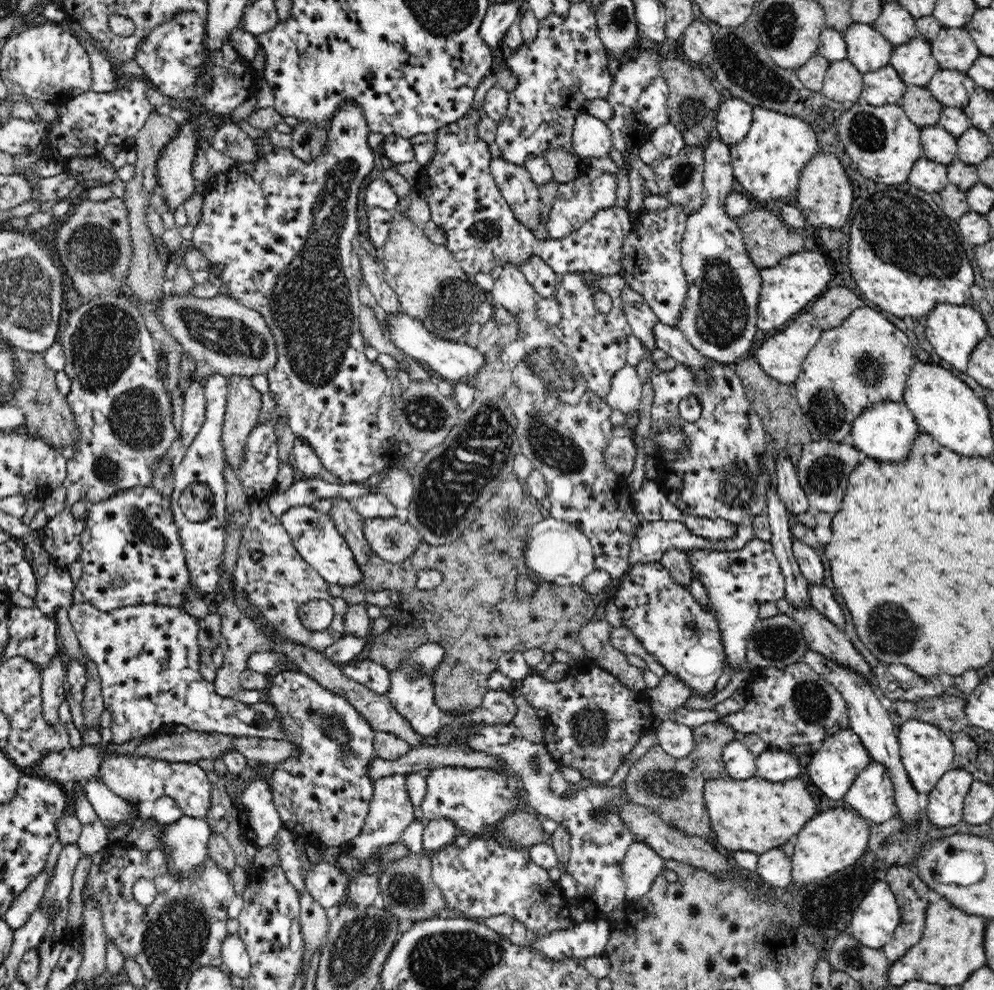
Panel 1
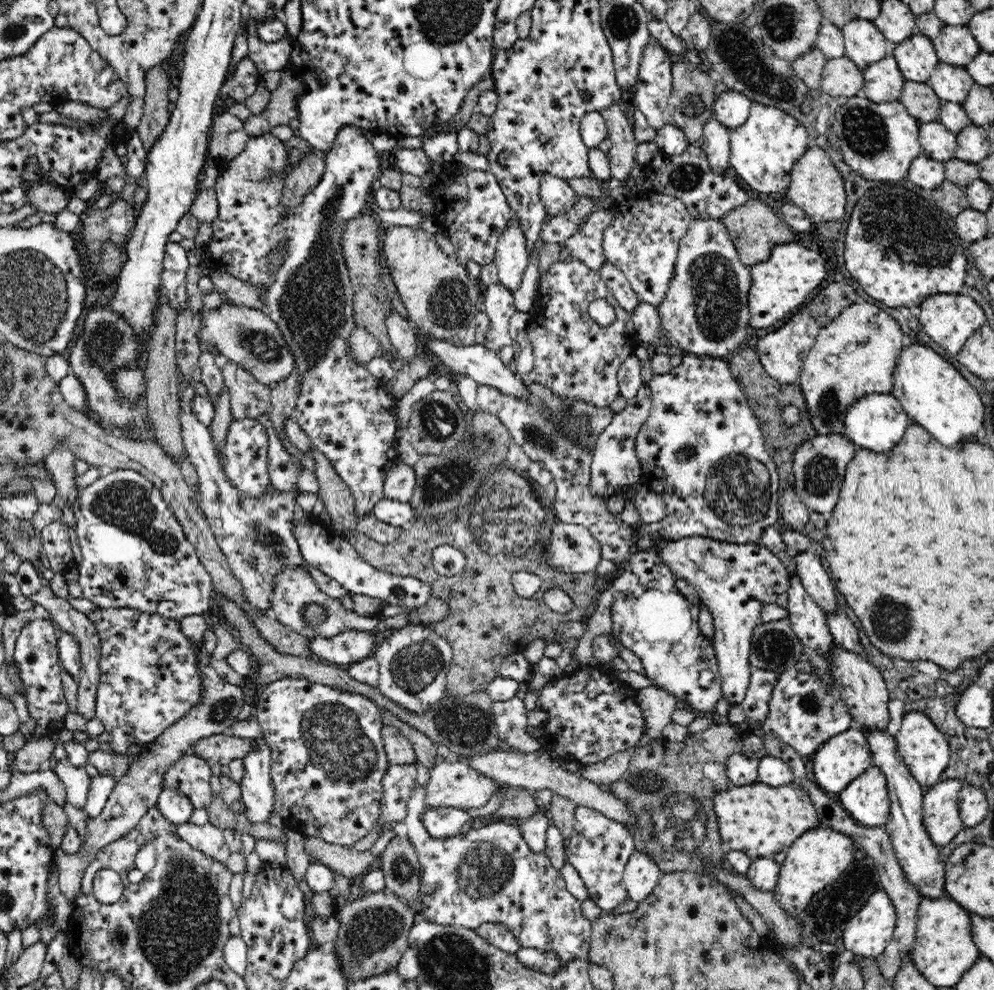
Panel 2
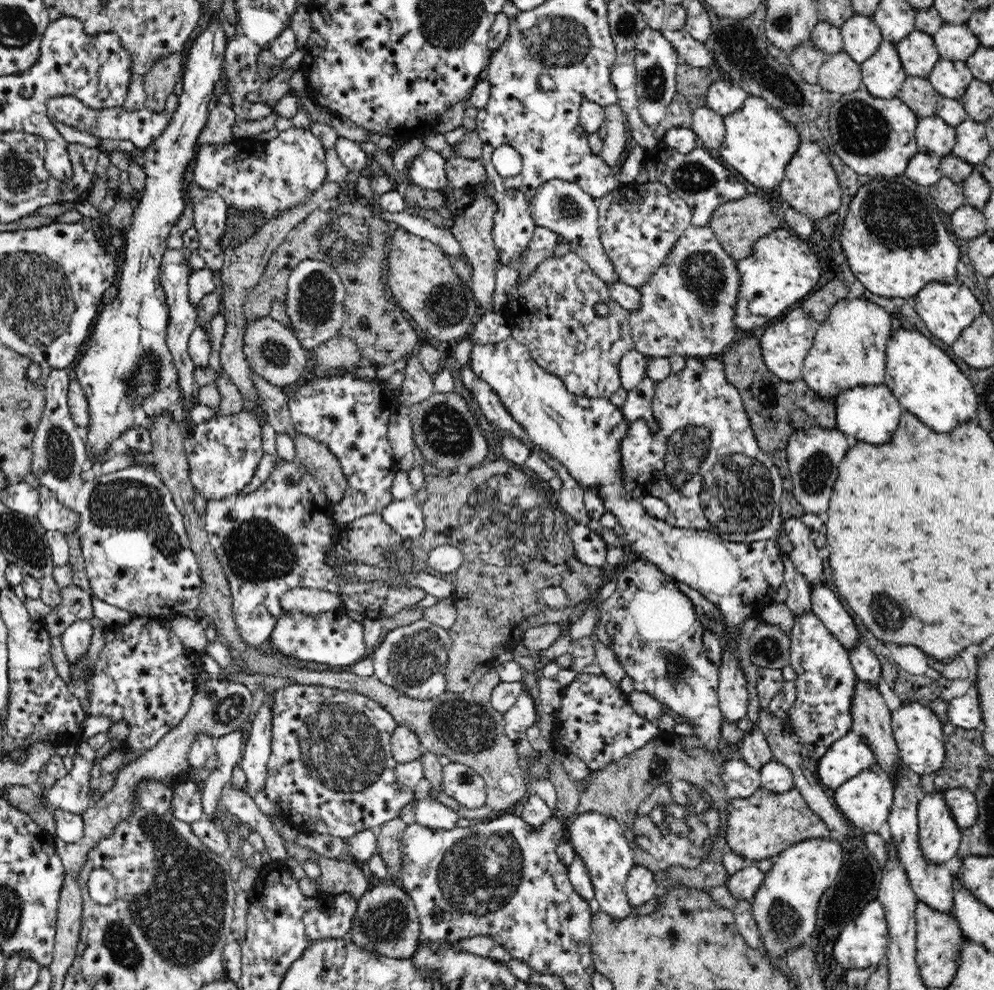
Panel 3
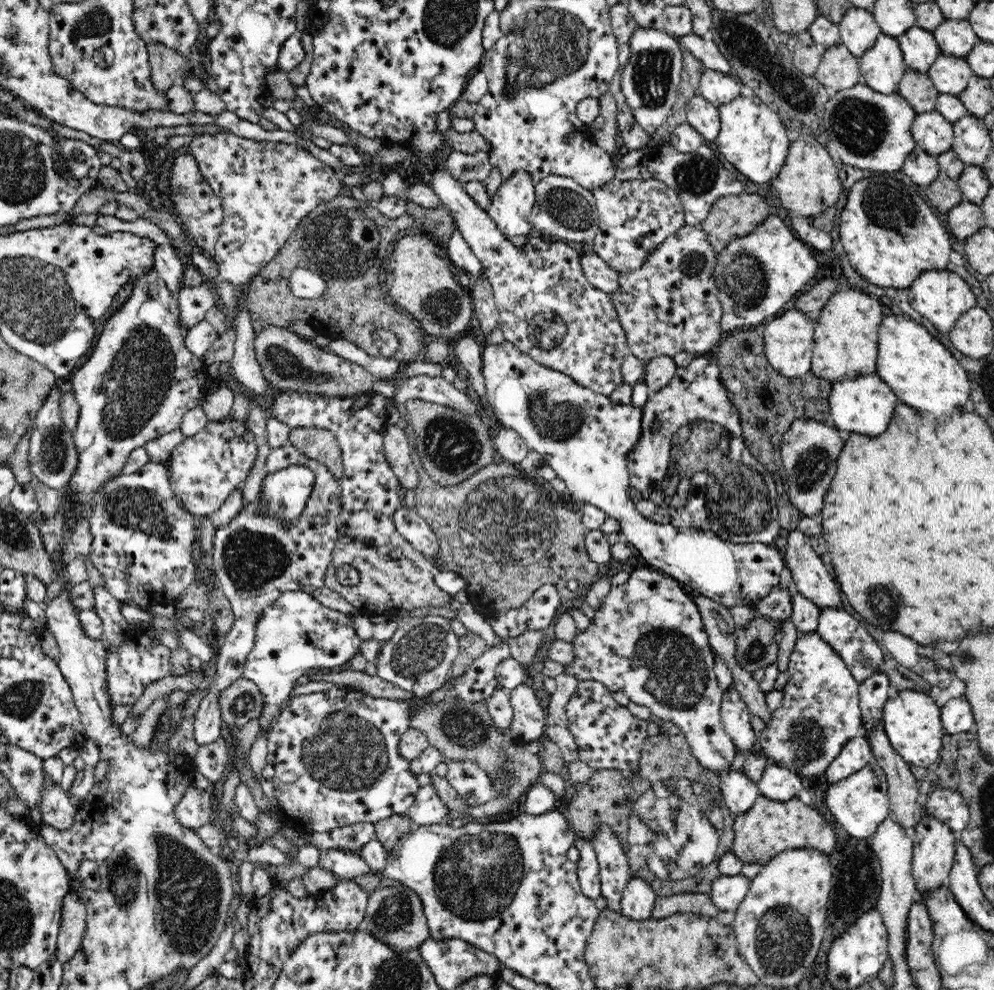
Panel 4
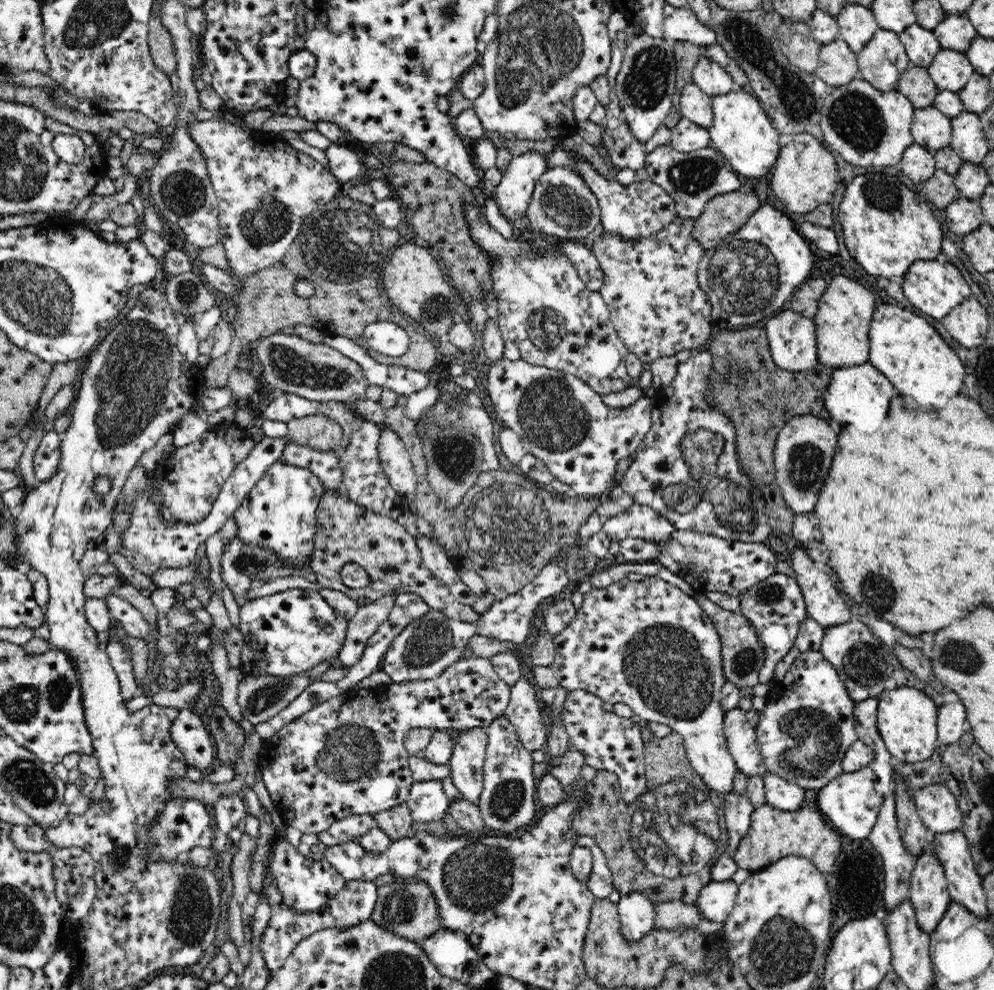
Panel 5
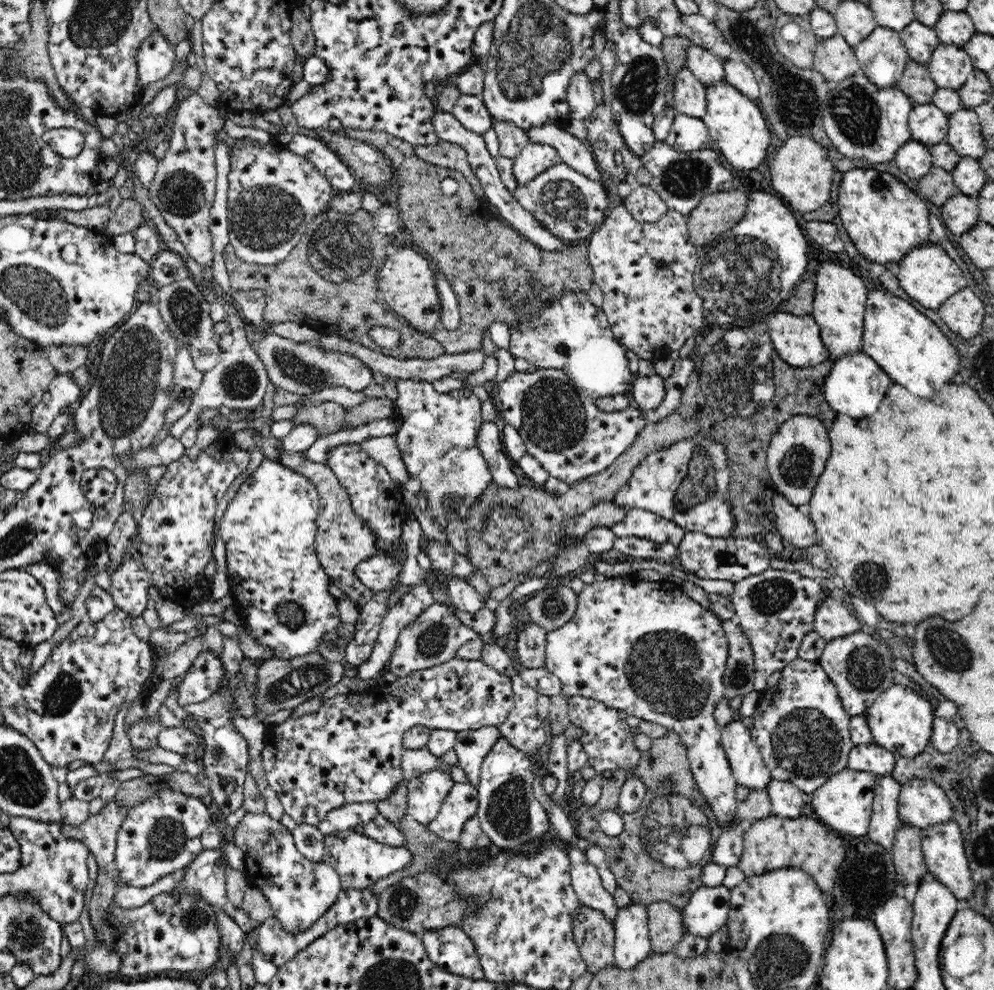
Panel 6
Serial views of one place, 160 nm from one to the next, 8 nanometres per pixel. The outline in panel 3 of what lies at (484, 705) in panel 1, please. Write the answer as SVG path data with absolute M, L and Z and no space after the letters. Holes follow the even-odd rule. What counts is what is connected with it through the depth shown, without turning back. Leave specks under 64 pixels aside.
M528 691L518 696L514 706L504 712L502 718L504 719L504 736L515 743L527 738L526 730L536 720L536 706Z

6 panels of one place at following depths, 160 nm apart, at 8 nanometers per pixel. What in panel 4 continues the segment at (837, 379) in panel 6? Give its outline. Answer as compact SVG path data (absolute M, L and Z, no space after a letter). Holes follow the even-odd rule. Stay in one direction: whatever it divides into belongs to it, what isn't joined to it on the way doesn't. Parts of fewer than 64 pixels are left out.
M878 373L858 375L832 383L829 396L829 409L833 426L846 436L851 433L878 436L892 420L894 409L900 404L899 398Z

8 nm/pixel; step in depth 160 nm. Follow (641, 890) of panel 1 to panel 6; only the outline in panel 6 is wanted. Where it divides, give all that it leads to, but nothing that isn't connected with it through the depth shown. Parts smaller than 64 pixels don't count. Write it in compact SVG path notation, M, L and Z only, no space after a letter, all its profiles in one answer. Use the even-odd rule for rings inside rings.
M630 902L624 907L618 908L615 923L615 965L622 970L634 968L642 960L652 954L651 938L648 928L647 907L638 903Z

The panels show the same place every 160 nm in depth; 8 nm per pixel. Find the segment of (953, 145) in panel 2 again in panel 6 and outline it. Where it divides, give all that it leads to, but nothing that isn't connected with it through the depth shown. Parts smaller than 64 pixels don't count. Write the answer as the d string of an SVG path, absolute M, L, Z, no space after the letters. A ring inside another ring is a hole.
M935 104L914 105L909 115L911 138L926 147L946 142L949 131L949 116Z

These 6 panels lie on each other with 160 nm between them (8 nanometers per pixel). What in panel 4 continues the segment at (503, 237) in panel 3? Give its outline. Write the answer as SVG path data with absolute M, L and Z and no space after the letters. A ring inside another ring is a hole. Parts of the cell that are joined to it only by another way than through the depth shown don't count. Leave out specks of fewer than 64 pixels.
M518 171L508 180L504 181L496 194L491 198L491 203L486 208L491 220L509 241L516 236L531 236L534 233L529 217L535 202L535 184L526 171Z

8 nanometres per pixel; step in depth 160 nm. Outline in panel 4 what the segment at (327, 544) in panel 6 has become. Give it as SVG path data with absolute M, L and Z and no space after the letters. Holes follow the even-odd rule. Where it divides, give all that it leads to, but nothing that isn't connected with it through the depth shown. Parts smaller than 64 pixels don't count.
M342 511L338 516L338 534L340 540L336 542L332 552L333 560L326 570L326 578L324 585L335 592L338 592L342 598L350 605L353 605L362 615L368 617L375 614L397 612L421 608L421 607L446 607L450 602L451 595L447 594L436 586L434 576L434 563L430 559L426 559L424 554L416 550L397 530L394 526L392 517L376 511L358 511L349 513ZM343 566L352 566L360 576L358 585L354 587L344 587L338 581L338 569Z

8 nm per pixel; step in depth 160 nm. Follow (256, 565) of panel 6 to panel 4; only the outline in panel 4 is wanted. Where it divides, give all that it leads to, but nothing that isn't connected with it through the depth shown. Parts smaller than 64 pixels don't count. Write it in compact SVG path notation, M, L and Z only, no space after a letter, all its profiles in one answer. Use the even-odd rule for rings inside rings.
M292 465L266 475L261 484L261 500L269 512L283 520L298 520L314 486L314 473L308 467ZM286 592L282 594L280 598L278 598L277 602L274 602L273 606L270 606L268 610L264 610L259 616L260 620L258 620L258 626L256 626L256 644L254 648L247 654L247 659L244 664L243 676L248 680L254 682L254 684L258 685L258 688L261 691L261 696L263 697L263 710L261 711L260 716L258 716L257 721L260 728L258 728L258 737L267 738L269 732L271 731L271 722L280 714L281 707L283 703L290 697L292 689L295 687L294 682L296 682L297 678L300 678L302 674L306 674L306 670L329 670L330 668L339 667L347 667L349 660L358 652L360 652L361 639L358 637L356 630L353 626L354 617L337 612L336 610L331 610L326 606L320 604L318 600L315 600L310 593L306 592Z

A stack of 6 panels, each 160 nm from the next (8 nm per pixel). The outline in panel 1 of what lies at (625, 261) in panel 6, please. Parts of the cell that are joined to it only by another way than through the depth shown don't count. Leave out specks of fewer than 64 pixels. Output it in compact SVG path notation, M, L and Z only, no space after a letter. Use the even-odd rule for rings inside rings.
M720 139L703 147L705 169L703 172L704 202L692 213L687 221L686 231L681 242L681 265L688 279L685 307L679 318L678 328L690 344L711 362L733 367L750 351L754 336L758 332L758 301L762 288L761 274L746 250L741 229L736 220L725 211L725 202L734 186L733 167L729 147Z

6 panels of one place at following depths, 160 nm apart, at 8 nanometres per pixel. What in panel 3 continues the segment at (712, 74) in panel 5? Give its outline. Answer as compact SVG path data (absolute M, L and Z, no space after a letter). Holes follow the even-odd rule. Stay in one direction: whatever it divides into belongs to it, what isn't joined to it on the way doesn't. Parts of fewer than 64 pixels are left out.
M717 80L707 92L706 107L726 118L734 114L736 110L740 110L749 98L749 94L733 82Z

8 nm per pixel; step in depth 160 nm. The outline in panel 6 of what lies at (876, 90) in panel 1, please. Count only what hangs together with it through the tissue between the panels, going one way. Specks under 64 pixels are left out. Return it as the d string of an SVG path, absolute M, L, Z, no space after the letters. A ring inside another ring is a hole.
M876 27L868 38L853 49L856 57L858 57L860 72L867 76L871 84L880 89L895 87L899 80L902 79L907 62L911 60L906 47L901 41L900 33L886 27Z

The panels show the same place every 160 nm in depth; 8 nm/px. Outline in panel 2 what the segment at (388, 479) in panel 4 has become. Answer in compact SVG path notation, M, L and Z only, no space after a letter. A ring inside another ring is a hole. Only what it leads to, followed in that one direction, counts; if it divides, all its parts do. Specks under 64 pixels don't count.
M345 125L326 153L325 170L320 180L294 206L281 201L285 187L282 164L289 169L289 163L285 161L289 154L283 153L283 142L272 132L249 136L242 154L230 161L215 180L213 189L218 201L218 216L211 223L213 237L201 249L201 258L207 264L262 290L264 305L260 310L278 325L295 361L292 372L296 373L296 381L300 381L292 418L309 436L315 450L328 457L334 471L349 486L360 516L368 516L374 504L384 498L382 484L389 470L400 462L395 453L398 443L394 438L397 400L388 394L386 383L369 372L366 363L356 363L349 354L348 337L356 324L353 284L343 253L344 230L367 205L366 196L380 165L377 151L365 136L364 130Z

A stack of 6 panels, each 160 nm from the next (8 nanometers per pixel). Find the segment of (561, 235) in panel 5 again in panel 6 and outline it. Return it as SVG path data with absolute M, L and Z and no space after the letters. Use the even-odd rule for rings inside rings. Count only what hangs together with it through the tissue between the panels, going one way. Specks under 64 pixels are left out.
M563 163L550 167L534 180L524 186L515 186L511 191L545 230L562 240L580 242L597 231L606 219L607 189Z

